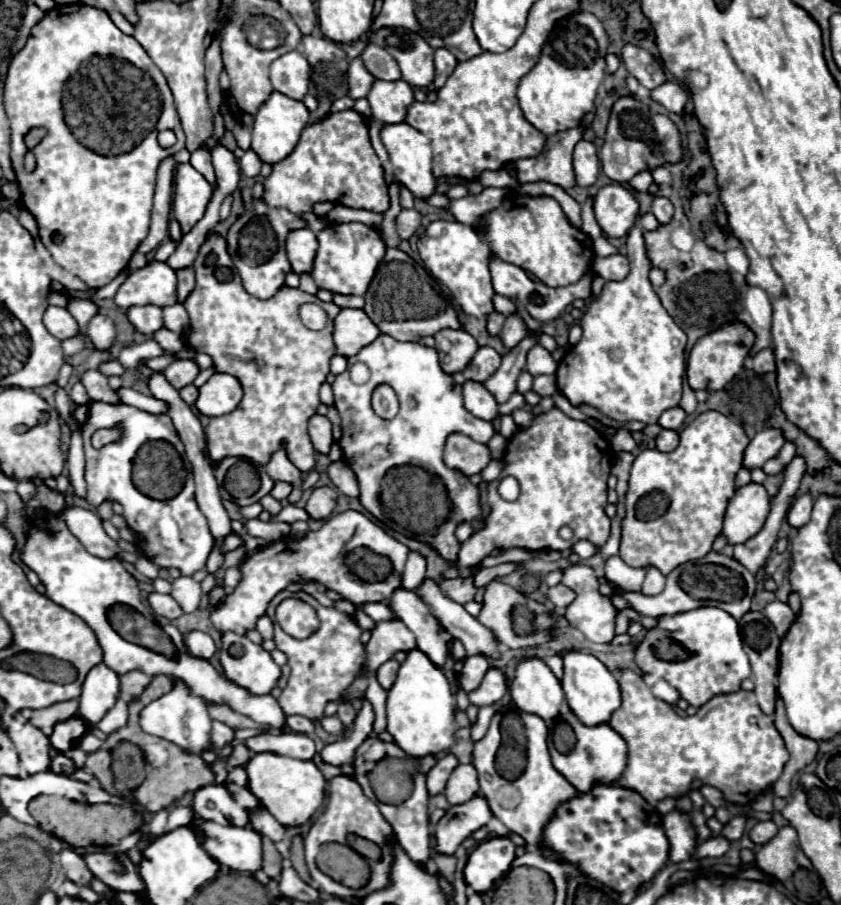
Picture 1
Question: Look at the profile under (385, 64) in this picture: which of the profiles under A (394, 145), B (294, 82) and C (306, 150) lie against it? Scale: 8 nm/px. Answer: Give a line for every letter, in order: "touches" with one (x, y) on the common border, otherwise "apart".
A: apart
B: apart
C: apart

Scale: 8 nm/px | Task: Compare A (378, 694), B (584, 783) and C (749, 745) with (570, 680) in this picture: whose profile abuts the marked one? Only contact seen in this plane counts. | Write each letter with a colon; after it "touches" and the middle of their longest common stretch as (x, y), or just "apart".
A: apart
B: touches (580, 720)
C: touches (620, 697)

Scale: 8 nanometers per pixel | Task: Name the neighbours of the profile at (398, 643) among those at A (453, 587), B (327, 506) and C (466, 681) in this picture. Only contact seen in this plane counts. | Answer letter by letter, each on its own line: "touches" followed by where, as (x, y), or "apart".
A: apart
B: apart
C: apart

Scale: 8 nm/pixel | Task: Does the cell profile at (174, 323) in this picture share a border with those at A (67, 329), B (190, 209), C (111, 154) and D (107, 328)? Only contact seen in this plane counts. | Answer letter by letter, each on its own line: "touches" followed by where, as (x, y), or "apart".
A: apart
B: apart
C: apart
D: apart

